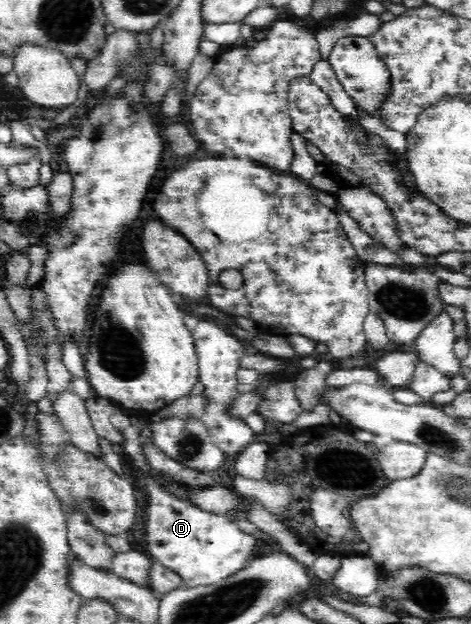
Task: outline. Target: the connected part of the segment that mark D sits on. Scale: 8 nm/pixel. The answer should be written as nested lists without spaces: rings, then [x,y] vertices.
[[[125,431],[123,449],[129,453],[149,494],[146,540],[149,555],[172,569],[182,579],[182,587],[199,587],[217,583],[243,570],[253,559],[255,537],[241,531],[225,514],[211,514],[195,504],[171,494],[151,477],[151,467],[143,453],[141,438]]]

